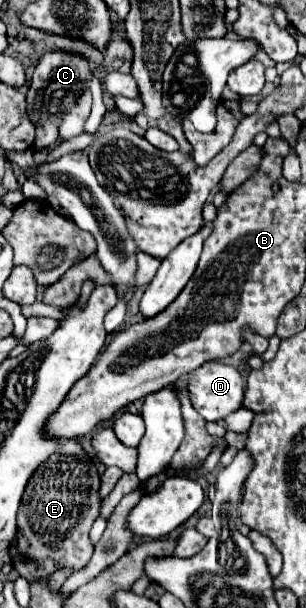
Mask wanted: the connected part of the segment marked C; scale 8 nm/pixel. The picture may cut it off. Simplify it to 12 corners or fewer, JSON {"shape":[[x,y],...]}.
{"shape":[[80,53],[38,59],[26,91],[36,151],[56,143],[62,117],[92,75]]}

